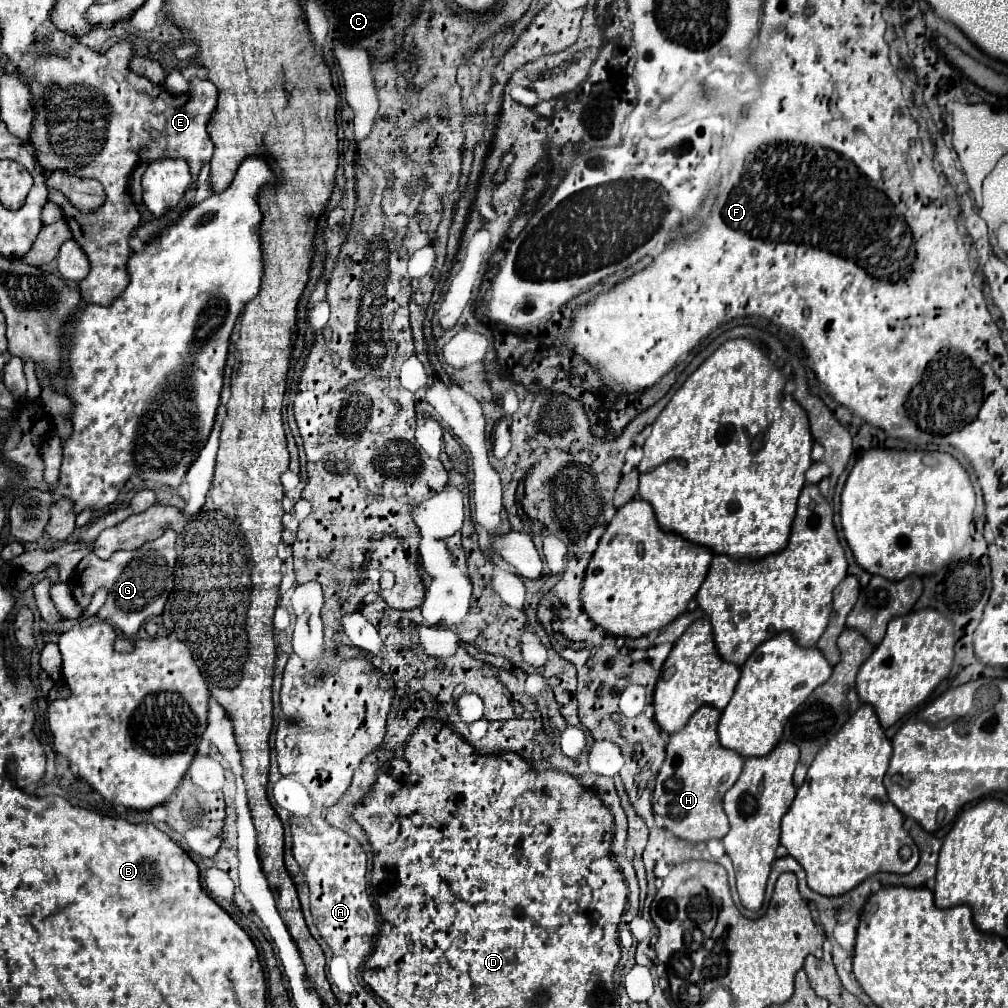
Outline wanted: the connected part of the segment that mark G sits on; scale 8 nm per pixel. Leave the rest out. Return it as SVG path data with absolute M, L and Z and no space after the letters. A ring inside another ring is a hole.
M169 530L161 538L143 544L133 552L115 552L111 558L101 560L95 554L87 554L75 568L69 578L69 588L77 604L87 610L93 594L99 588L107 590L105 604L97 610L97 618L113 624L125 636L135 636L139 628L151 618L159 616L165 608L165 602L173 590L173 572L175 572L175 532Z

